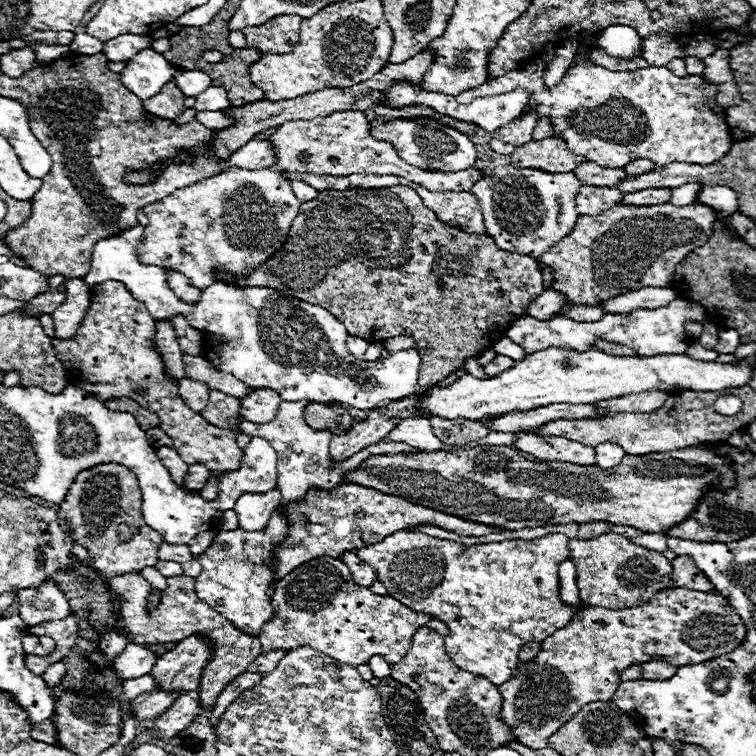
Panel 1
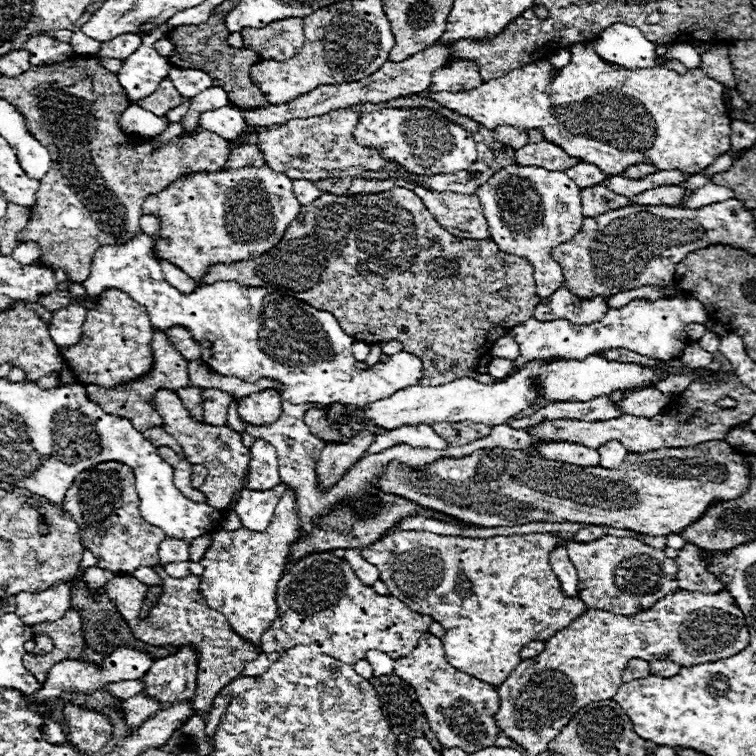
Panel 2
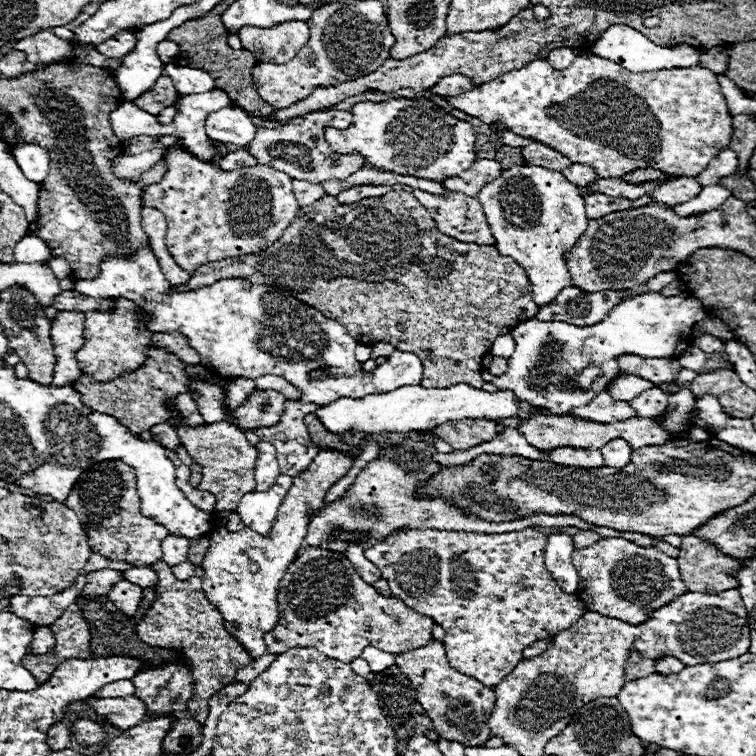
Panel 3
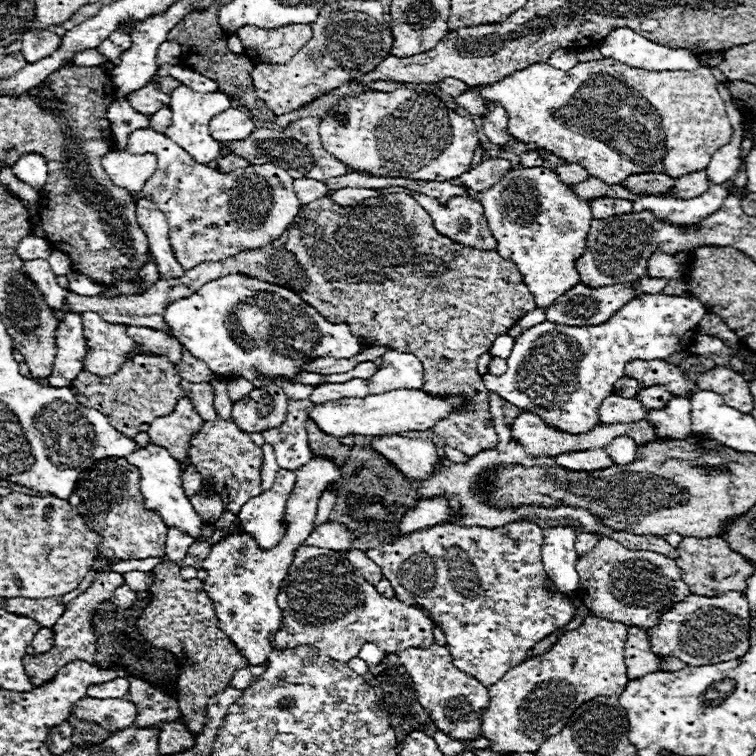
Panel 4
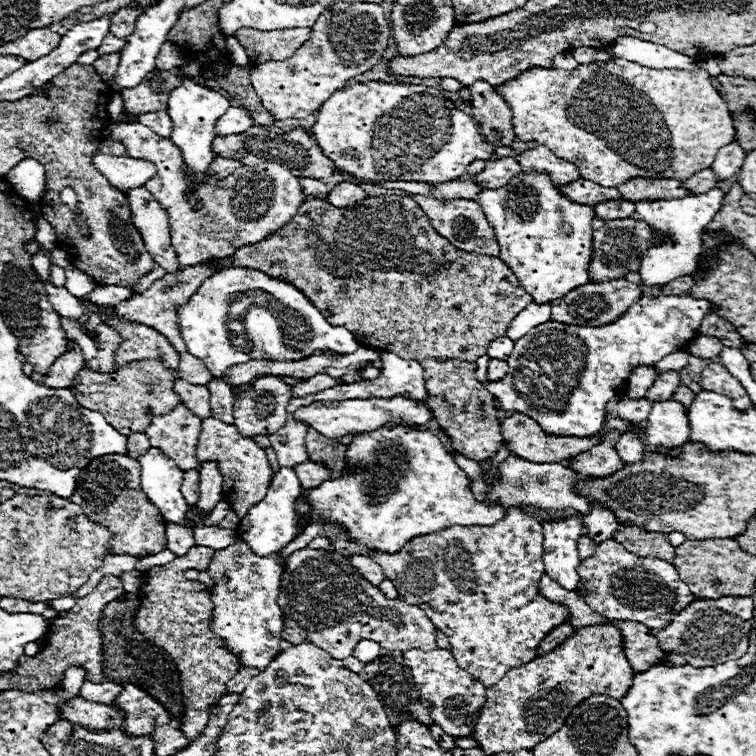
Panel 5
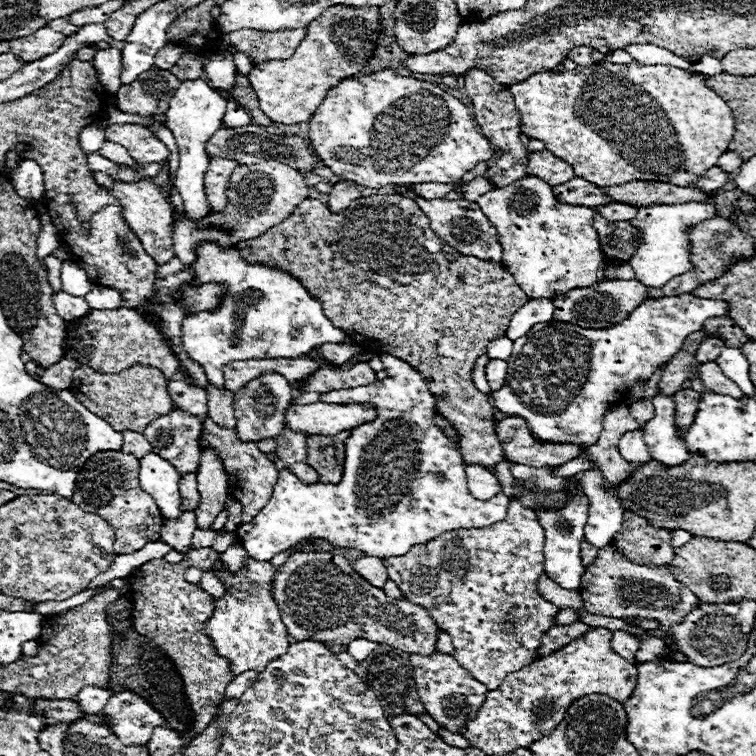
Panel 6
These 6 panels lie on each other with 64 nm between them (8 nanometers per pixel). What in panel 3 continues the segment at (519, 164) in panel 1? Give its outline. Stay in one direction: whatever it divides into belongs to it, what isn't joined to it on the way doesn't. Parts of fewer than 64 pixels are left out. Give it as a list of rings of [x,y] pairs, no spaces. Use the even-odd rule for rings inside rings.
[[[532,142],[530,146],[524,146],[522,148],[522,158],[524,158],[524,164],[536,164],[536,166],[544,166],[548,170],[564,170],[568,166],[572,166],[572,162],[562,156],[558,150],[546,146],[546,144],[540,144],[540,142]]]

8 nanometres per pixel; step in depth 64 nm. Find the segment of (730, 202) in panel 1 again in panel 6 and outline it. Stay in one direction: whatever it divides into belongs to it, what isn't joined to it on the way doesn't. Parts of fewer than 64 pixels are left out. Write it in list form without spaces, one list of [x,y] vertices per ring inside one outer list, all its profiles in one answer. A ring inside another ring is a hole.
[[[708,194],[704,202],[684,202],[684,204],[662,204],[662,206],[638,206],[636,218],[632,220],[634,226],[642,230],[642,242],[636,250],[636,258],[632,258],[632,268],[636,278],[644,282],[644,286],[660,288],[670,282],[674,276],[680,276],[692,270],[690,262],[690,238],[688,230],[708,218],[716,216],[716,194]]]

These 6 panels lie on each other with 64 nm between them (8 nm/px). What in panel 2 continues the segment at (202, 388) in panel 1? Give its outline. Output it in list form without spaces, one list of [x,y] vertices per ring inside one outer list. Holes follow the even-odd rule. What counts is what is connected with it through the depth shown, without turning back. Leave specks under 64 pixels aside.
[[[186,386],[186,388],[180,388],[176,392],[180,396],[180,400],[184,402],[184,408],[194,416],[194,418],[202,418],[202,390],[198,386]]]

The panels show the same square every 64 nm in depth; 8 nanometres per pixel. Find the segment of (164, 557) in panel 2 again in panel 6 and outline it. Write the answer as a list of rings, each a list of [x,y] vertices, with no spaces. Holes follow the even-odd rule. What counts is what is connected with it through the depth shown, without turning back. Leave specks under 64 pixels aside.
[[[182,512],[176,520],[164,520],[162,530],[162,542],[172,546],[176,552],[186,554],[192,544],[192,534],[196,530],[196,514],[194,512]]]

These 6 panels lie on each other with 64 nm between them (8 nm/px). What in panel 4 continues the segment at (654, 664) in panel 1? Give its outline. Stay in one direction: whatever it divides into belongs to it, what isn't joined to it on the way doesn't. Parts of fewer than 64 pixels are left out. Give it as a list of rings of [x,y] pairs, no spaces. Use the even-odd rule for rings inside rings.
[[[664,656],[662,662],[660,662],[660,670],[666,670],[666,672],[672,672],[672,670],[682,670],[686,664],[676,658],[676,656]]]

